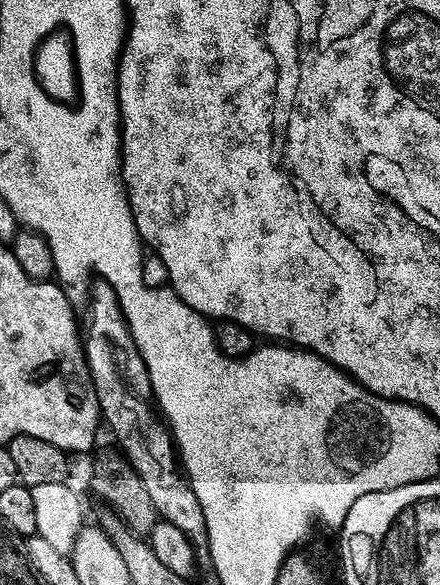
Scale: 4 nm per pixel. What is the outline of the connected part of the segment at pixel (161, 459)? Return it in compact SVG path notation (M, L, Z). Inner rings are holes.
M118 359L103 362L101 372L89 372L95 384L96 399L99 400L102 421L110 426L119 447L129 457L134 472L137 473L145 490L155 505L158 517L183 531L194 548L194 557L203 564L209 562L209 537L202 505L195 496L193 487L182 476L177 467L177 453L170 429L157 422L154 414L135 404L131 393L125 391L125 384L119 372Z

